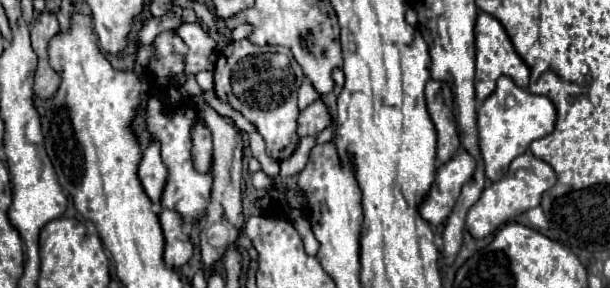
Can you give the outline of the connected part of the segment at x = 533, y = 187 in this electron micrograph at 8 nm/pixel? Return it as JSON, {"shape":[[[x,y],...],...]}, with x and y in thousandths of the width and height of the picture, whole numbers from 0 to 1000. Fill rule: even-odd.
{"shape":[[[866,514],[859,538],[852,538],[839,559],[839,573],[836,573],[833,601],[826,608],[826,622],[820,622],[816,635],[807,635],[800,656],[793,656],[784,705],[767,733],[764,788],[767,788],[770,816],[777,830],[790,830],[790,823],[810,809],[830,767],[849,753],[852,740],[872,726],[872,719],[882,719],[885,691],[889,691],[889,670],[895,656],[902,656],[908,635],[911,635],[908,587],[898,566],[892,566],[889,552],[875,545],[869,514]]]}

